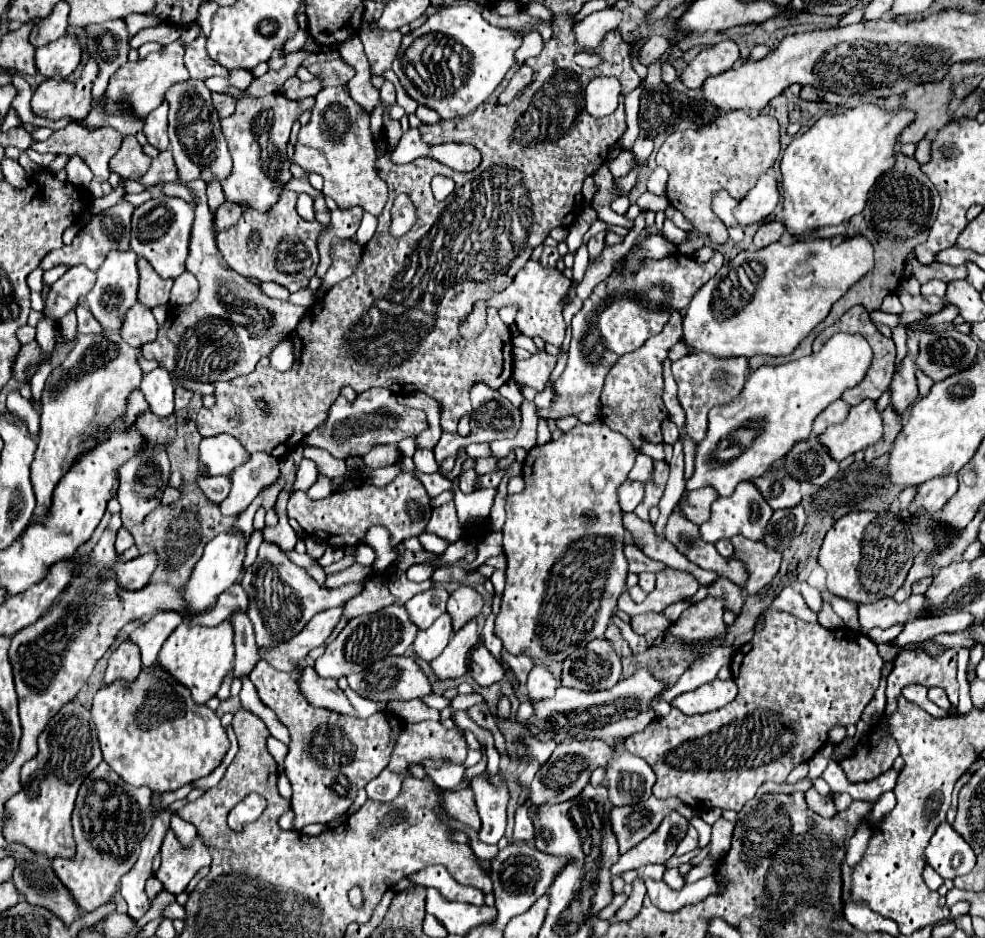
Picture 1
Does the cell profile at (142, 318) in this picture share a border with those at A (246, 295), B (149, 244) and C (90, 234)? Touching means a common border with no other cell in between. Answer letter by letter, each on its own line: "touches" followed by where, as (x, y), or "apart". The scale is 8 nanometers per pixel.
A: touches (153, 340)
B: apart
C: apart

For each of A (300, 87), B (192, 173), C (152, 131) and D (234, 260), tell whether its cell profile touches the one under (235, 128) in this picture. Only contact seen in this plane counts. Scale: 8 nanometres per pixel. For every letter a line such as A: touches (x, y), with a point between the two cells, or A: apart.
A: touches (295, 99)
B: touches (228, 150)
C: apart
D: touches (269, 210)

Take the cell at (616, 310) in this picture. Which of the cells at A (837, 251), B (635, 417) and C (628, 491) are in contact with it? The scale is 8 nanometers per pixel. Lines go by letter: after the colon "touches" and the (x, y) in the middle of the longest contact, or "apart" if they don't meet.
A: touches (695, 292)
B: touches (628, 353)
C: apart

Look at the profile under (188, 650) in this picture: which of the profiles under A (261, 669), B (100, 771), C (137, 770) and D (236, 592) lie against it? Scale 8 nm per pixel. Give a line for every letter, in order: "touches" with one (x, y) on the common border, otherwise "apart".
A: apart
B: apart
C: touches (180, 683)
D: touches (206, 625)

